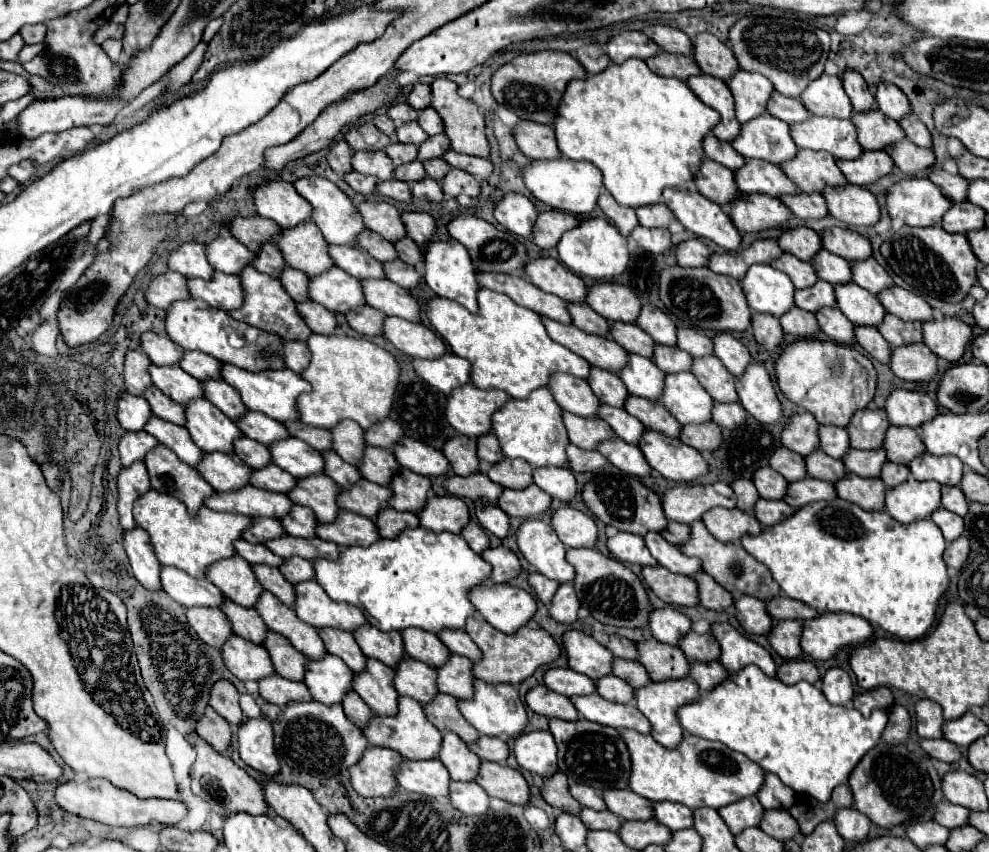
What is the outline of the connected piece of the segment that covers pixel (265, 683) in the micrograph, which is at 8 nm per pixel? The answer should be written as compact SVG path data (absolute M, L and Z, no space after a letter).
M272 675L272 677L258 681L258 687L260 687L260 695L266 701L280 705L280 707L288 705L290 701L296 701L296 703L312 701L312 695L308 693L308 687L304 683L294 683L280 675Z

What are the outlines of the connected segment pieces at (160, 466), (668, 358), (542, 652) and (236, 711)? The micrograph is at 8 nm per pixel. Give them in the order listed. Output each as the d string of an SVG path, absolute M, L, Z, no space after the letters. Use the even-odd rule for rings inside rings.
M158 445L144 459L152 489L180 499L190 515L196 515L204 501L216 493L204 477L190 465L184 465L168 447Z
M656 345L654 349L654 363L664 371L664 373L682 373L682 371L690 371L692 369L692 357L688 353L684 353L678 347L664 347L664 345Z
M470 617L466 621L466 633L472 637L472 641L484 653L484 657L478 663L474 663L474 675L476 675L476 679L488 681L492 685L498 685L498 683L520 685L536 669L540 669L542 665L554 663L560 657L560 647L550 637L550 633L546 633L544 629L532 629L530 625L522 627L514 635L506 635L506 633L500 633L498 629L494 629L492 625L488 625L488 621L484 621L482 617Z
M220 679L220 681L216 681L216 685L212 685L212 693L208 697L208 703L216 709L216 713L220 713L230 723L238 725L244 719L242 709L238 705L238 691L226 679Z

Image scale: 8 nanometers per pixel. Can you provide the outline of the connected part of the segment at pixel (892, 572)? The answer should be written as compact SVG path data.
M834 499L834 501L816 501L816 503L810 503L802 509L798 509L792 517L780 521L778 525L774 527L768 527L764 529L758 537L744 537L742 539L742 547L760 563L764 563L774 581L782 587L782 591L792 597L792 599L798 599L798 601L804 601L808 607L816 609L818 613L852 613L852 615L860 615L864 617L866 621L886 629L888 633L904 639L904 641L912 641L912 639L920 639L924 637L930 627L934 625L936 621L936 609L938 609L938 601L944 597L944 593L948 591L948 569L944 565L944 549L946 549L946 541L944 541L944 535L940 533L940 527L936 527L934 521L930 519L924 519L924 521L916 521L916 523L910 523L910 525L902 525L898 521L894 521L894 517L888 517L886 511L864 511L862 507L854 505L854 503L848 503L844 499Z

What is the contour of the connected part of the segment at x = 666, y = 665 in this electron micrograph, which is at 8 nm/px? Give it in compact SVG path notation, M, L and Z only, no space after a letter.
M652 639L652 641L640 641L638 651L640 651L638 661L648 669L652 681L688 677L690 661L678 647L670 647Z

